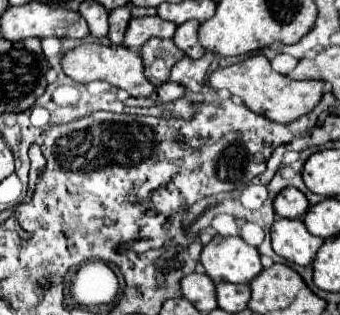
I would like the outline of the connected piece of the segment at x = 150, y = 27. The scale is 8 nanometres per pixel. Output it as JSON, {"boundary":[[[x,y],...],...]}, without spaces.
{"boundary":[[[146,16],[146,18],[132,18],[128,22],[128,30],[124,34],[124,46],[138,50],[148,38],[172,38],[176,26],[172,22],[164,22],[158,16]]]}

